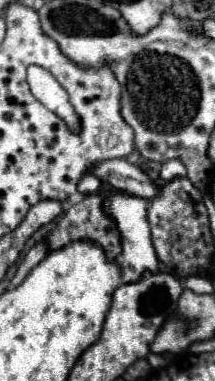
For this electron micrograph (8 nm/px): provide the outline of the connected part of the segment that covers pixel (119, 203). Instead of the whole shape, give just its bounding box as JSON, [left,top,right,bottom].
[103,189,159,283]

